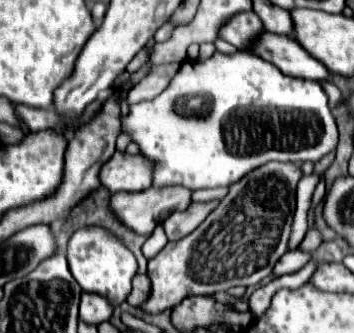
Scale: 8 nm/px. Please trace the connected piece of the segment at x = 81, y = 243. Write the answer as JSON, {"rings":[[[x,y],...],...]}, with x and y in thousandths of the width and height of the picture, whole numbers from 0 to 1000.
{"rings":[[[229,685],[212,697],[189,727],[189,781],[206,835],[240,877],[291,883],[319,919],[336,919],[364,889],[370,841],[387,823],[387,781],[376,757],[297,685]]]}

